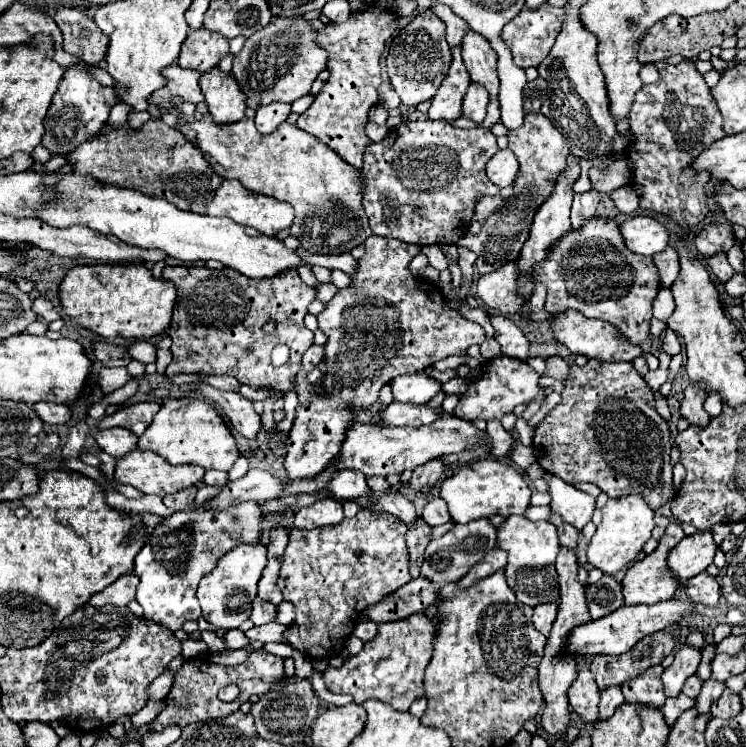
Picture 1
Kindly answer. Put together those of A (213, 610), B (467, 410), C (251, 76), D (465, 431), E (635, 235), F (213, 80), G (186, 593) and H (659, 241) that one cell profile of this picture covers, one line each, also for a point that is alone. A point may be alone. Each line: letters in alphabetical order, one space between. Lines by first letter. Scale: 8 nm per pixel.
A
B
C
D
E H
F
G

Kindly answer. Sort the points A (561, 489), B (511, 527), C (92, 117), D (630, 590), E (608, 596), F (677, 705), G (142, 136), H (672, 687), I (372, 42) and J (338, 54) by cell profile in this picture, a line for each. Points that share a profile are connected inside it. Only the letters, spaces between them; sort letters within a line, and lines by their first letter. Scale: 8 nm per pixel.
A
B
C
D
E
F
G
H
I J

